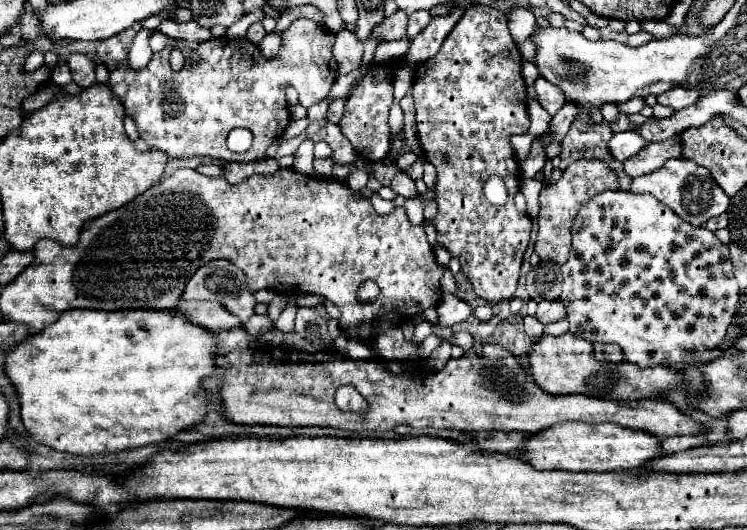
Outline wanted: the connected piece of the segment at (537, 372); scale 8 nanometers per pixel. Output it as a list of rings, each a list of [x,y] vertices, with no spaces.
[[[570,332],[562,336],[542,336],[528,352],[530,372],[540,388],[550,394],[586,394],[594,398],[610,400],[644,400],[658,398],[666,388],[682,386],[682,374],[668,366],[656,368],[638,368],[636,364],[620,362],[608,364],[594,358],[594,348],[588,340],[572,336]]]

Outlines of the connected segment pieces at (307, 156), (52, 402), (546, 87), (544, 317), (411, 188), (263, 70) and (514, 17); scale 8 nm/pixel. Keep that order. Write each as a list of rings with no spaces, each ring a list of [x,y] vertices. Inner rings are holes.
[[[304,140],[298,148],[298,152],[294,154],[294,168],[304,172],[304,174],[310,174],[312,172],[312,150],[314,150],[314,142],[312,140]]]
[[[72,310],[62,312],[60,318],[44,328],[36,336],[28,336],[22,340],[20,346],[14,346],[6,352],[4,360],[4,372],[10,378],[12,386],[16,388],[18,402],[20,402],[20,416],[22,424],[28,430],[28,434],[42,446],[48,446],[58,452],[68,454],[80,454],[80,456],[94,456],[94,454],[108,454],[108,452],[122,452],[140,448],[146,444],[160,444],[172,436],[176,436],[182,430],[192,428],[194,424],[202,422],[206,414],[206,394],[202,390],[202,380],[206,376],[212,376],[216,372],[214,356],[216,356],[216,338],[212,332],[206,332],[204,328],[190,324],[184,316],[172,316],[174,310]]]
[[[542,76],[536,80],[534,84],[536,94],[538,94],[538,102],[542,104],[542,108],[554,116],[562,106],[564,106],[564,92],[560,88],[556,88],[556,84],[548,84],[548,80],[544,80]]]
[[[542,300],[538,304],[538,312],[536,312],[536,318],[542,322],[542,324],[552,324],[552,322],[558,322],[566,316],[566,308],[560,300],[554,300],[554,302],[548,302],[548,300]]]
[[[396,174],[390,188],[402,198],[416,198],[418,196],[418,190],[416,190],[414,182],[406,174]]]
[[[306,18],[294,20],[292,26],[282,32],[282,48],[272,60],[264,58],[260,50],[246,38],[212,38],[202,44],[182,40],[180,48],[186,56],[186,62],[178,72],[170,68],[170,48],[164,48],[160,54],[156,54],[156,58],[152,58],[146,68],[138,72],[130,68],[128,50],[138,30],[140,24],[134,24],[132,28],[108,40],[100,40],[96,44],[96,56],[108,70],[112,70],[108,76],[108,86],[122,100],[126,114],[132,116],[134,122],[138,120],[140,138],[150,148],[162,150],[168,156],[176,158],[206,156],[228,162],[260,160],[266,148],[276,142],[288,126],[284,88],[294,86],[294,76],[288,74],[300,72],[300,68],[304,68],[304,78],[318,76],[320,92],[324,92],[324,96],[328,96],[338,76],[338,66],[330,58],[334,34]],[[192,52],[202,54],[200,64],[192,62]],[[232,128],[248,128],[254,134],[254,142],[248,152],[236,154],[228,150],[226,136]]]
[[[512,8],[508,14],[508,28],[510,28],[516,44],[522,44],[536,30],[536,18],[534,18],[532,10],[530,8]]]

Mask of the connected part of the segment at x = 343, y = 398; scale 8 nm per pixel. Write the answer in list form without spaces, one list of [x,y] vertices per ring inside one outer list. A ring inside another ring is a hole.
[[[338,388],[336,390],[336,406],[340,410],[348,410],[348,412],[364,412],[368,408],[368,402],[364,400],[364,396],[360,392],[356,392],[356,388]]]

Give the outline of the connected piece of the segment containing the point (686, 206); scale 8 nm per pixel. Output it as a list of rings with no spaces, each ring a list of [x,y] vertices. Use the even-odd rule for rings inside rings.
[[[668,160],[668,164],[664,164],[664,168],[658,168],[656,172],[634,178],[630,184],[630,192],[652,194],[662,204],[666,204],[672,212],[676,212],[676,216],[680,216],[682,220],[686,220],[688,224],[694,224],[694,226],[702,226],[706,220],[720,216],[722,212],[726,212],[726,208],[730,204],[730,198],[714,182],[710,172],[692,160]]]

